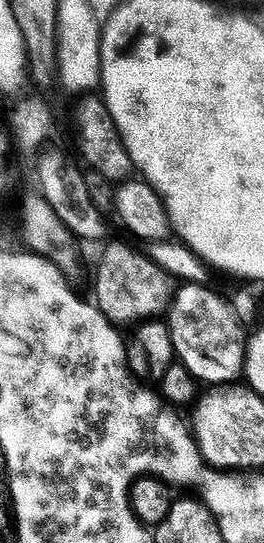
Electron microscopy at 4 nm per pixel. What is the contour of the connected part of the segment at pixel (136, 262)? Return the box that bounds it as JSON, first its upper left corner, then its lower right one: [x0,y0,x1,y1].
[93,241,176,327]

